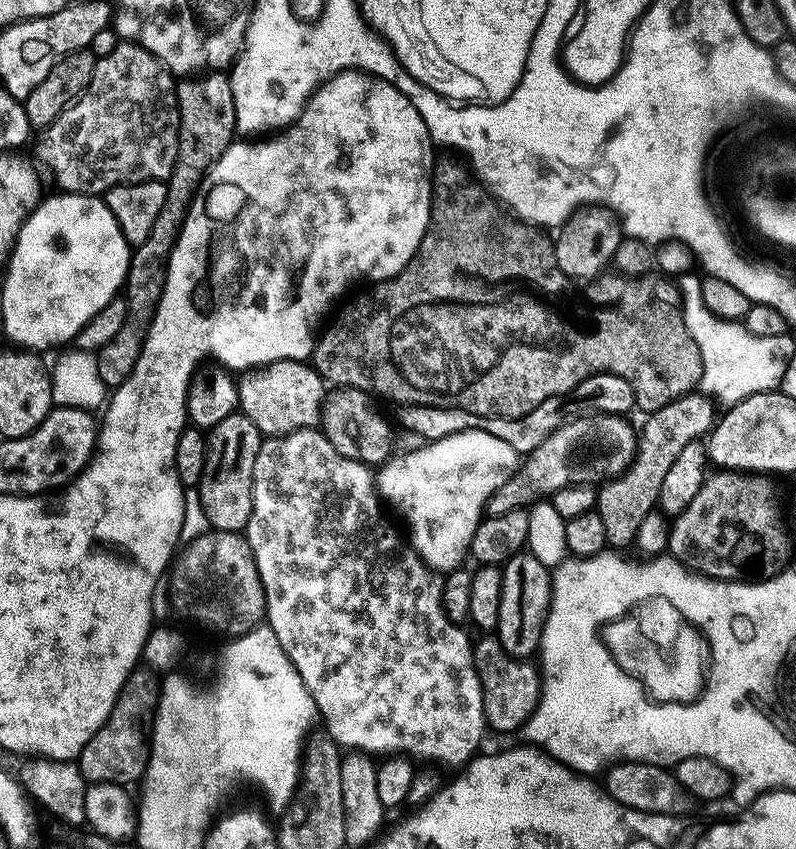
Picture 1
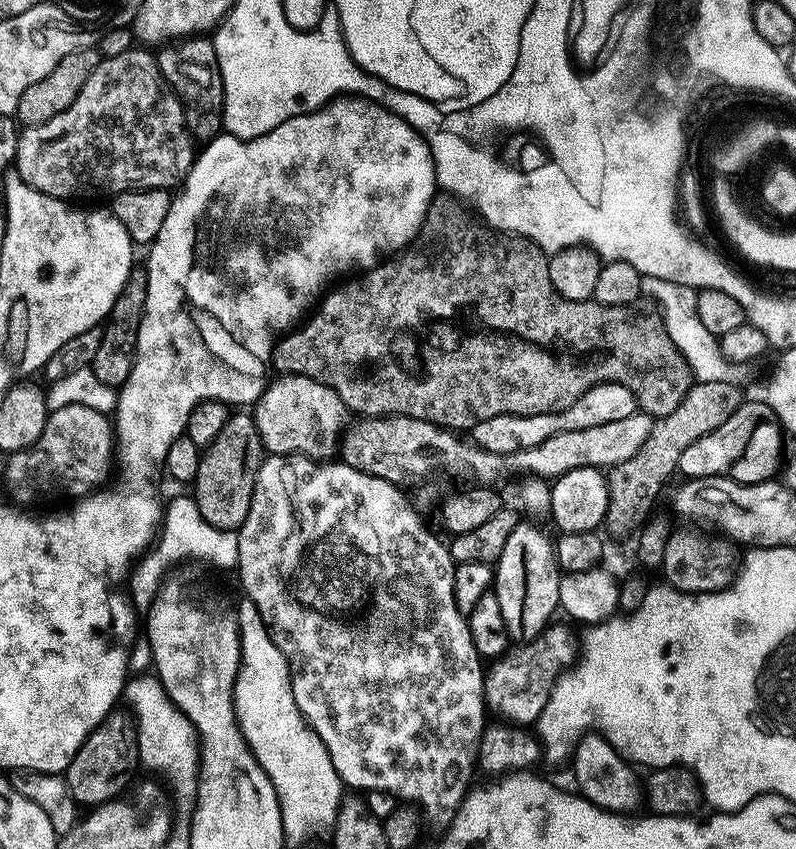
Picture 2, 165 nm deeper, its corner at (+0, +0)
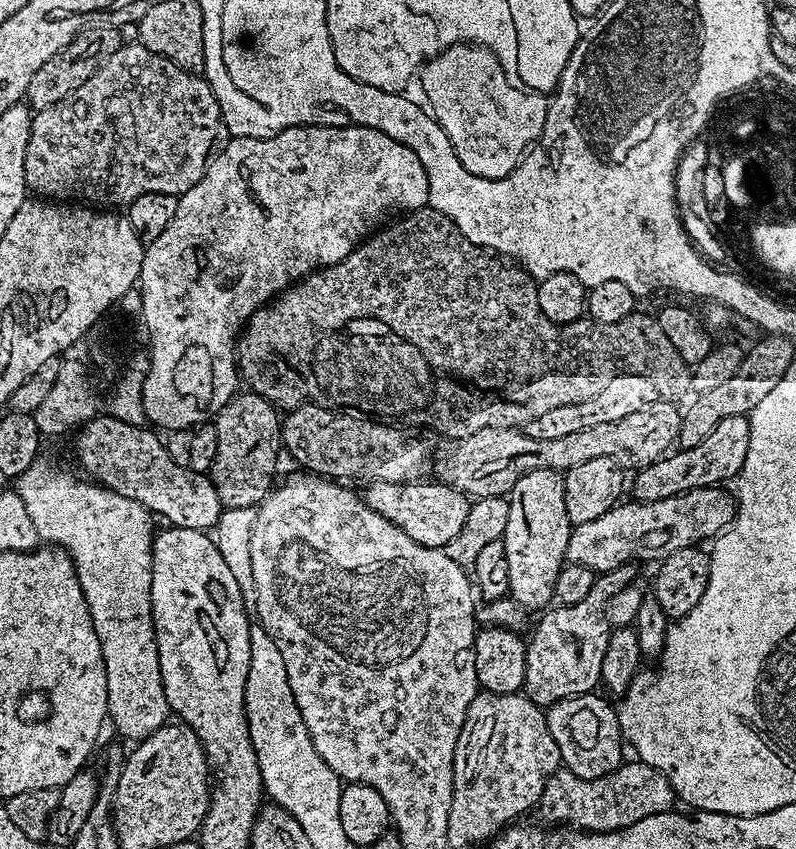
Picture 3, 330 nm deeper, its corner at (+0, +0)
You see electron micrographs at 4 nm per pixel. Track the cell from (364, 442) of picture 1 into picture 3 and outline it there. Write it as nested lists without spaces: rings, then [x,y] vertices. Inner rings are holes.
[[[658,399],[654,402],[654,406],[646,406],[646,410],[637,410],[635,414],[629,414],[626,418],[621,418],[619,422],[601,422],[599,426],[590,426],[590,430],[577,430],[574,434],[566,434],[563,438],[530,438],[523,430],[514,428],[483,428],[474,434],[470,434],[465,440],[457,440],[441,454],[440,459],[435,459],[434,468],[436,464],[435,479],[442,484],[448,484],[452,488],[457,488],[458,491],[463,492],[469,498],[479,498],[482,496],[503,496],[507,497],[511,493],[512,487],[521,480],[526,474],[530,474],[536,470],[548,470],[550,472],[566,473],[574,470],[574,466],[582,466],[582,462],[590,462],[593,458],[610,458],[610,462],[614,462],[616,467],[621,470],[639,470],[650,466],[654,461],[660,459],[677,443],[680,434],[680,417],[682,415],[681,409],[677,407],[673,401]]]

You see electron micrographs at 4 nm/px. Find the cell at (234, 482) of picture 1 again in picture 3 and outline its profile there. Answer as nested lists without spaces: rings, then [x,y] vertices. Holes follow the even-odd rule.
[[[255,392],[245,393],[245,396],[233,396],[214,417],[218,454],[214,454],[210,479],[224,508],[256,508],[263,504],[274,487],[272,475],[276,472],[276,459],[282,456],[282,420],[277,409]]]

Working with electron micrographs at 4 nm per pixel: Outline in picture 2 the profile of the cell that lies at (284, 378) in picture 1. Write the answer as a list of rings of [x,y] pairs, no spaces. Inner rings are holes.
[[[284,374],[276,379],[280,380],[271,381],[254,405],[254,419],[265,449],[277,456],[309,456],[321,462],[335,457],[332,455],[341,447],[346,432],[344,423],[350,419],[342,398],[314,378]]]

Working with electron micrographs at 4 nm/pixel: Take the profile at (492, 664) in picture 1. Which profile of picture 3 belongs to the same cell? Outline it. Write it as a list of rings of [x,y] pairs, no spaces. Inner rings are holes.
[[[635,563],[623,564],[609,572],[601,572],[595,577],[593,589],[582,602],[576,605],[556,606],[545,611],[540,620],[540,625],[532,632],[532,637],[527,637],[524,653],[526,654],[526,674],[524,675],[523,695],[527,696],[538,706],[551,706],[559,700],[571,696],[586,696],[593,691],[592,687],[600,684],[602,674],[602,658],[606,658],[608,649],[608,633],[610,625],[604,617],[607,603],[612,596],[625,593],[633,587],[637,565]]]

